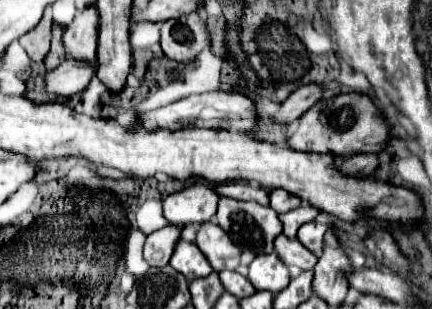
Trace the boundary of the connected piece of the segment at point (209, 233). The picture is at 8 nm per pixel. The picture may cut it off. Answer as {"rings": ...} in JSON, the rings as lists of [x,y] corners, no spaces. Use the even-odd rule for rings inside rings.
{"rings":[[[209,220],[203,222],[197,230],[197,246],[209,260],[211,268],[215,272],[221,270],[235,270],[239,266],[239,248],[231,242],[231,238],[225,234],[225,230]]]}

